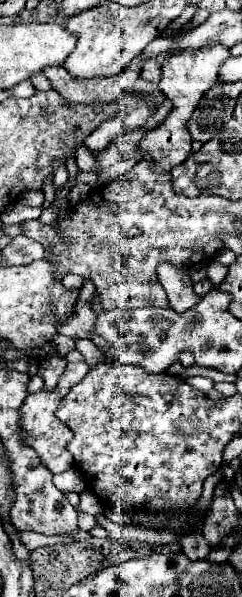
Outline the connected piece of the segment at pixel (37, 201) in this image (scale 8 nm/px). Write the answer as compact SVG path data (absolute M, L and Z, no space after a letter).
M26 191L21 194L20 199L24 204L30 207L39 207L44 202L44 193L42 191Z

